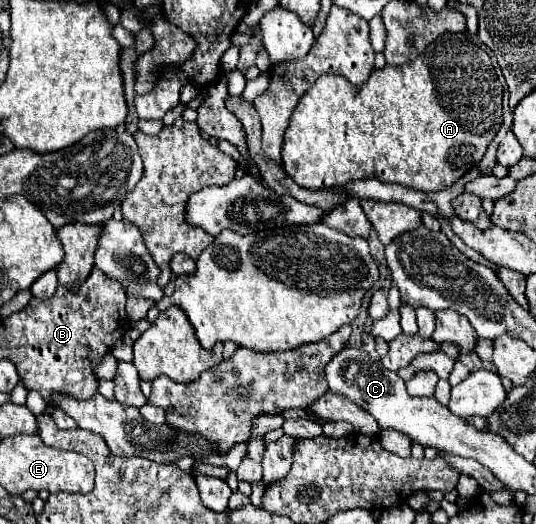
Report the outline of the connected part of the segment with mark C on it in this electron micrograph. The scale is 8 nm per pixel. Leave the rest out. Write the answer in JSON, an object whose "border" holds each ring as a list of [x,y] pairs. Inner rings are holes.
{"border":[[[344,348],[338,352],[324,370],[324,378],[328,382],[328,390],[334,394],[342,394],[344,398],[350,398],[356,406],[362,406],[372,418],[376,418],[380,430],[392,428],[400,434],[406,434],[412,442],[418,442],[420,446],[430,446],[446,454],[458,454],[462,458],[472,458],[486,466],[496,478],[500,478],[500,456],[518,456],[512,446],[502,438],[488,434],[486,430],[476,430],[472,424],[468,424],[464,418],[458,418],[456,414],[450,414],[448,406],[442,406],[434,402],[434,396],[430,398],[414,398],[406,392],[404,380],[384,366],[368,360],[368,356],[362,350],[356,348]]]}

